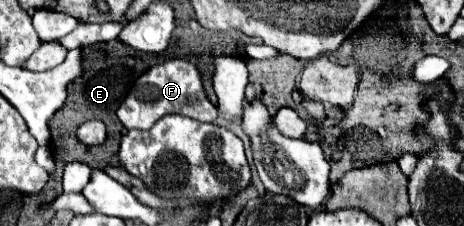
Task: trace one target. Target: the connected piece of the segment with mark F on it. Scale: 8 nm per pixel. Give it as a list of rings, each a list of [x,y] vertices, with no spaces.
[[[166,60],[156,66],[152,66],[148,72],[144,72],[132,86],[130,94],[118,108],[118,118],[124,128],[138,128],[138,130],[150,130],[162,116],[166,114],[182,114],[190,116],[198,122],[214,122],[216,120],[216,108],[206,98],[206,92],[202,88],[200,72],[198,68],[188,60]]]

